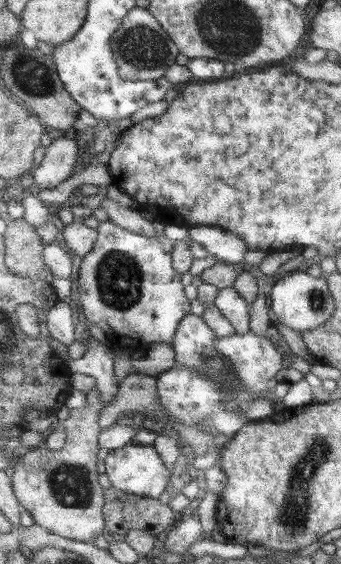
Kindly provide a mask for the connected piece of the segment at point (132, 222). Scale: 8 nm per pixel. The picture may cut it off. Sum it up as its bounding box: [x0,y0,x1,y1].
[101,196,158,237]

